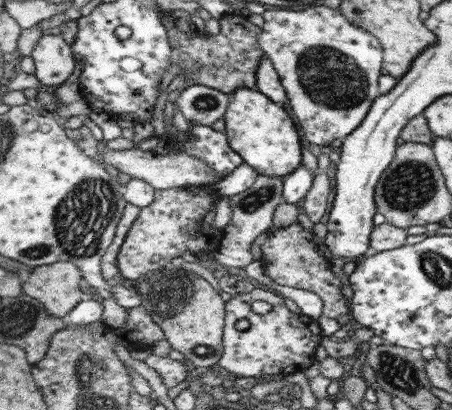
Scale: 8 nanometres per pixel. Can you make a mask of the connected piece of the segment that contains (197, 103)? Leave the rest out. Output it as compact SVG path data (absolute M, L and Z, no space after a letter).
M192 84L177 95L173 105L181 111L186 121L211 125L217 119L221 119L231 98L231 93L221 93L204 85Z

